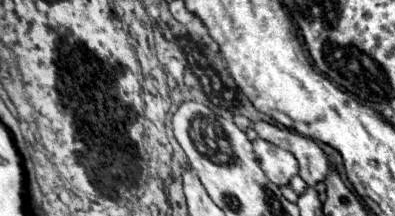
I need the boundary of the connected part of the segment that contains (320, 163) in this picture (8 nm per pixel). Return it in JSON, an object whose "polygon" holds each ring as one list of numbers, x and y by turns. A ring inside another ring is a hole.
{"polygon":[[256,121,256,123,252,123,252,129,262,139,294,153,294,157,300,163,300,177,310,187,314,187,316,183,326,179,326,175,330,171,330,163,328,163,328,157,324,155,322,147,312,137,300,135,296,131,290,131,286,127,280,127,280,125,274,125,268,121]]}

